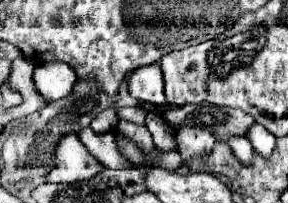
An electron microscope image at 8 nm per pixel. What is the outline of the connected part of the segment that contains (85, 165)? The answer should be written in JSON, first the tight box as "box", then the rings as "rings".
{"box":[46,133,102,183],"rings":[[[74,133],[64,135],[56,145],[56,165],[48,171],[46,181],[50,183],[76,183],[84,179],[92,179],[102,171],[100,163],[88,155],[86,147],[76,139]]]}

